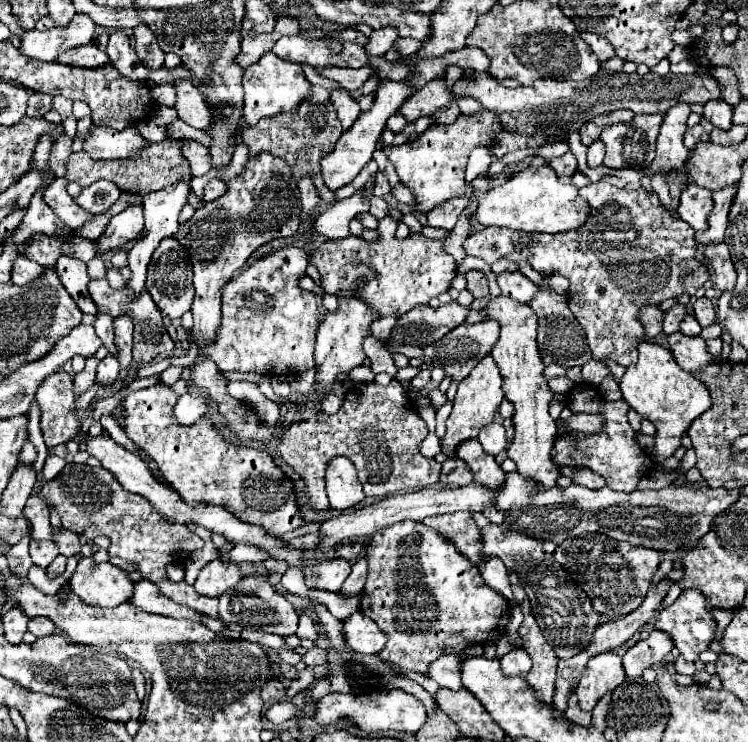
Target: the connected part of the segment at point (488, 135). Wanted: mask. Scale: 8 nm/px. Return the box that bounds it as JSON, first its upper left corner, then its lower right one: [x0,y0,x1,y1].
[382,110,560,214]

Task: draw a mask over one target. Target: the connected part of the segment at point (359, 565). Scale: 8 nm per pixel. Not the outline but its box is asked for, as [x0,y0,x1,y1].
[342,556,368,596]

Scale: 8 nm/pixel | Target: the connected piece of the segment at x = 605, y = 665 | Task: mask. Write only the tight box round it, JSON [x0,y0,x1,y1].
[576,652,626,710]

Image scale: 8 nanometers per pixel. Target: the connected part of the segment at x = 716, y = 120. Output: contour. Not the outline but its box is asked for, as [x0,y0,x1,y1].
[704,100,732,130]

